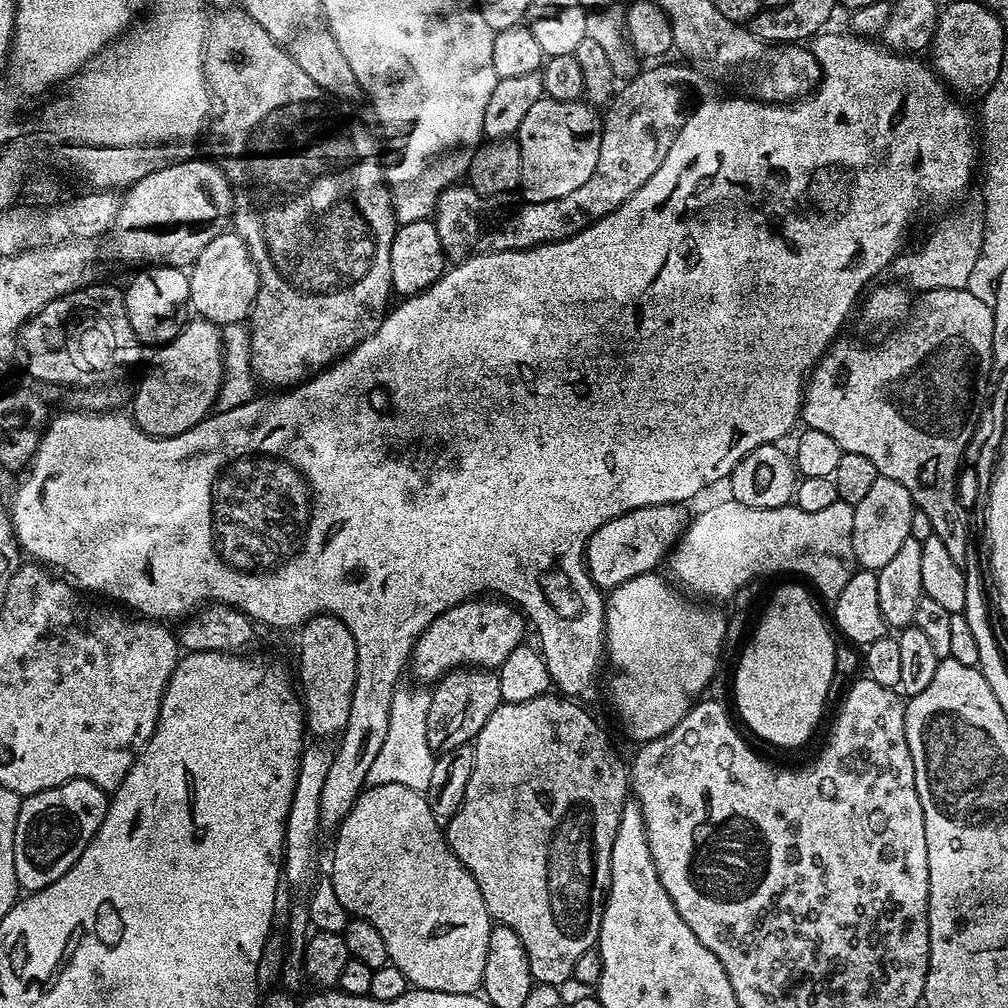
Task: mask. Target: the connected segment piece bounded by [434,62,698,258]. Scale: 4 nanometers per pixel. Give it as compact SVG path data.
M656 62L653 68L645 72L644 69L637 71L635 76L625 79L617 87L606 105L608 113L605 111L602 116L598 166L594 166L594 174L590 174L589 180L582 182L578 190L550 202L524 200L513 210L508 221L500 220L489 232L484 232L484 211L489 201L460 182L445 188L436 198L434 213L436 233L445 253L449 257L456 256L452 258L463 258L473 249L480 250L485 246L493 252L507 248L533 248L573 236L587 224L618 210L618 206L622 206L630 194L654 178L654 170L662 166L666 150L674 146L674 138L678 138L678 130L682 130L684 125L689 107L684 91L695 82L698 72L684 62L664 63L668 62Z

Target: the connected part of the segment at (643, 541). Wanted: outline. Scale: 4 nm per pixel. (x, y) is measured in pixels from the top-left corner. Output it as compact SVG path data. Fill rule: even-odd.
M684 504L642 506L629 512L623 512L618 518L606 522L606 526L598 526L598 530L594 530L594 534L588 539L587 548L584 549L588 577L596 583L597 588L611 590L638 574L646 574L659 569L662 561L676 547L677 540L680 539L680 535L688 526L690 516L689 513L684 513L684 510L686 510Z

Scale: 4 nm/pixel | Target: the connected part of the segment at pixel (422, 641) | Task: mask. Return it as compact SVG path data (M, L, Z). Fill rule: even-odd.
M473 598L448 608L418 637L412 648L410 672L420 680L436 682L456 668L499 669L510 650L525 643L526 617L515 604L503 598Z

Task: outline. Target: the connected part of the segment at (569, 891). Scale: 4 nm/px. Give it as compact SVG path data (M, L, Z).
M545 694L538 698L530 698L526 702L501 703L479 730L474 743L474 766L470 770L470 782L466 782L466 794L459 810L452 815L446 824L446 839L456 855L470 870L474 882L478 882L478 890L482 890L482 902L486 902L486 910L492 915L496 924L505 924L522 938L522 946L526 946L526 958L530 958L530 974L537 985L552 984L558 986L562 982L573 979L580 959L588 951L597 947L600 939L600 923L604 913L604 901L608 895L608 887L612 884L610 874L610 854L614 850L614 834L618 834L620 815L624 805L630 800L630 772L620 761L618 753L612 749L606 733L600 724L583 708L583 703L563 695Z

